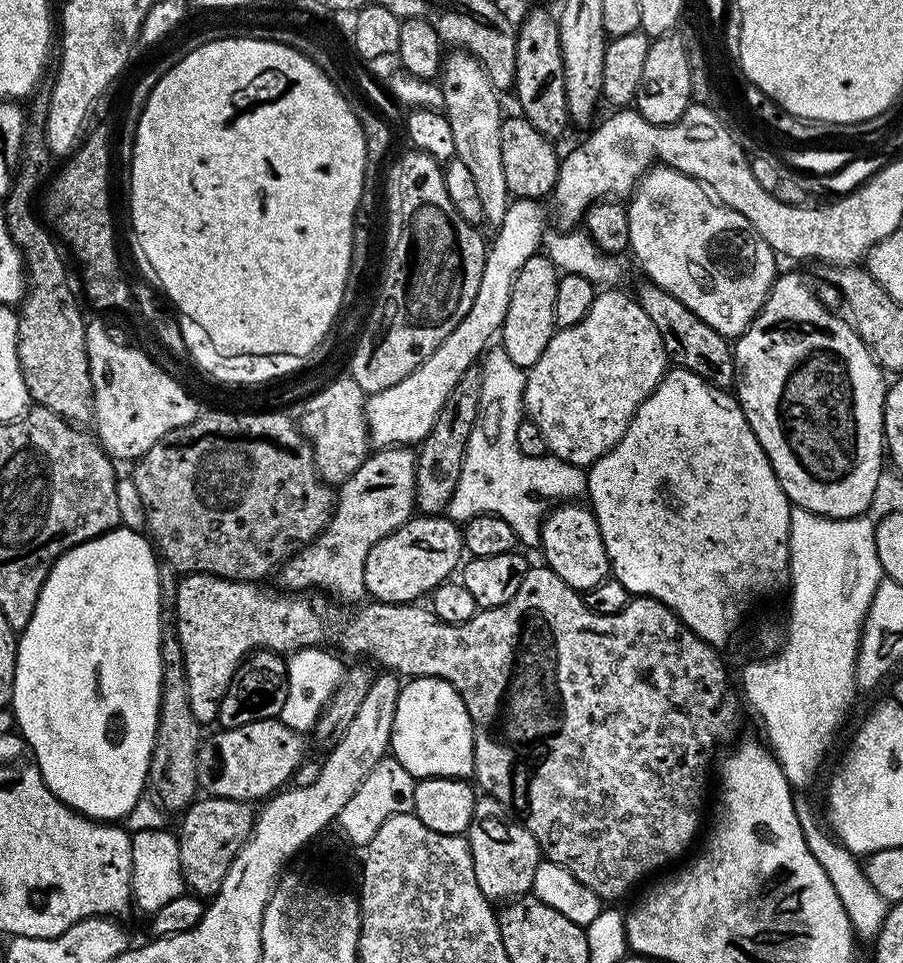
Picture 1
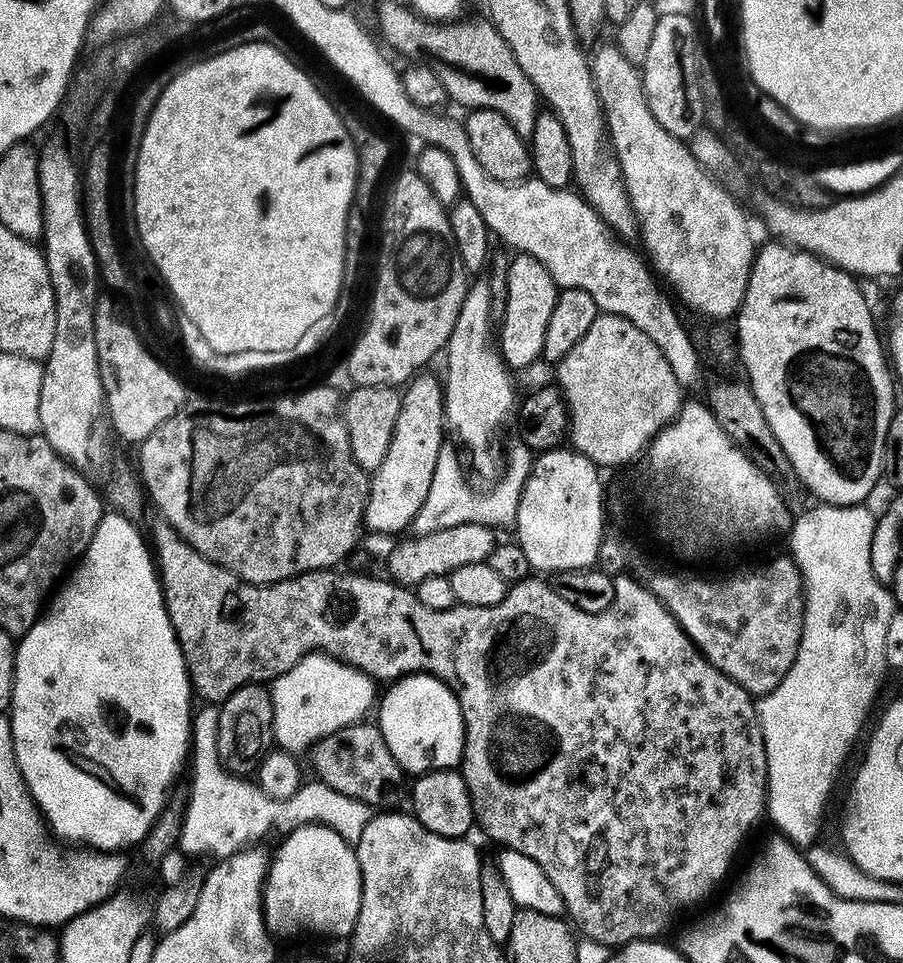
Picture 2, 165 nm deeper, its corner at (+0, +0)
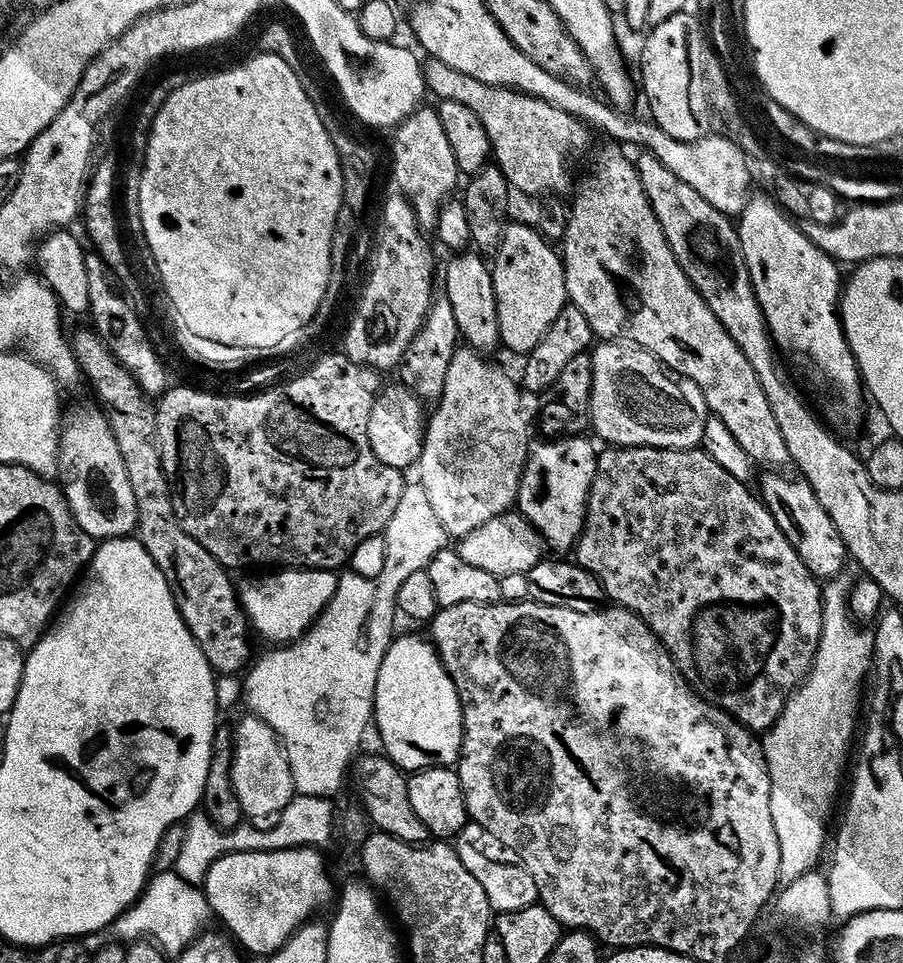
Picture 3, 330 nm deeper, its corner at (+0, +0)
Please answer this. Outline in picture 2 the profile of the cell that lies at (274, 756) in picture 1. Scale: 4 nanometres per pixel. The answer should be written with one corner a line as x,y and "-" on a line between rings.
361,722
351,724
318,743
312,745
310,757
316,767
315,774
321,784
333,788
338,794
348,795
358,802
366,803
372,810
392,810
397,807
400,795
405,795
406,773
400,763
390,754
386,738
382,738
379,723

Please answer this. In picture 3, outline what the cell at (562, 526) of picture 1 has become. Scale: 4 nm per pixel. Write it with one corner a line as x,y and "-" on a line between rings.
587,435
561,436
549,439
544,444
533,443
528,449
528,457
524,463
524,472
520,475
520,489
516,495
516,504
520,515
534,525
536,532
544,540
553,553
564,554
573,547
580,531
584,529
584,515
588,509
588,491
592,488
592,479
596,469
598,448
588,441

